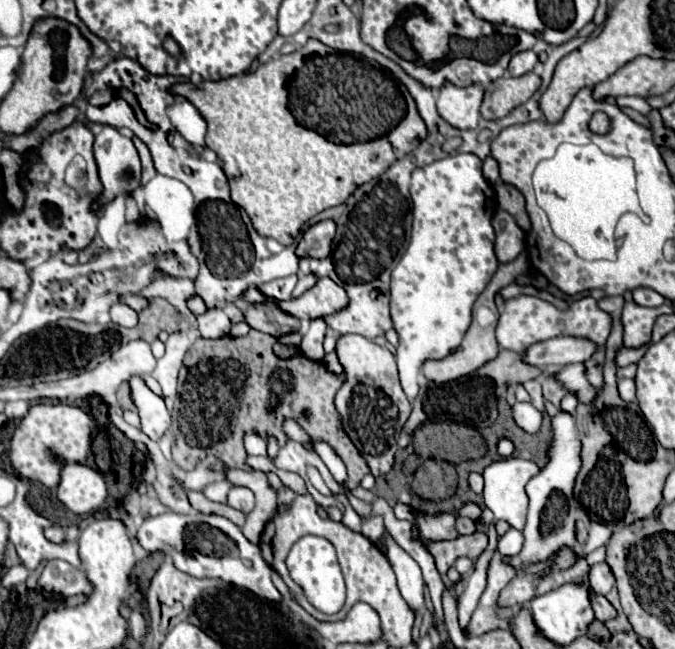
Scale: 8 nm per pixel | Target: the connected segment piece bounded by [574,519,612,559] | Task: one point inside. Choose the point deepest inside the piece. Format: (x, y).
(599, 534)

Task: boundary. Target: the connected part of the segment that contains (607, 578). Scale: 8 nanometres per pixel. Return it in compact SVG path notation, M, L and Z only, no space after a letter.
M599 563L599 565L593 565L591 567L591 573L589 573L589 585L601 593L601 595L607 595L611 591L611 587L615 585L615 577L609 569L609 565L605 563Z

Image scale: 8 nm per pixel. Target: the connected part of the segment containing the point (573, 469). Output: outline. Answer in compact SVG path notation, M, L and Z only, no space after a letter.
M559 411L555 417L551 417L551 429L553 429L553 439L547 451L549 461L541 469L541 473L535 475L525 487L525 493L529 497L529 511L523 529L523 539L525 539L523 549L513 557L503 557L503 563L517 569L517 573L523 573L529 565L549 561L559 549L573 547L577 541L575 539L577 501L573 497L573 487L575 487L575 477L581 469L581 441L575 429L575 417L567 411Z

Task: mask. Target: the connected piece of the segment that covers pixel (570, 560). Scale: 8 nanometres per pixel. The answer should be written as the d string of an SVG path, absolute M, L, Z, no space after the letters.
M565 549L565 553L561 553L561 557L557 557L557 561L553 561L553 567L561 567L561 569L569 569L571 565L575 565L577 557L573 555L571 549Z

